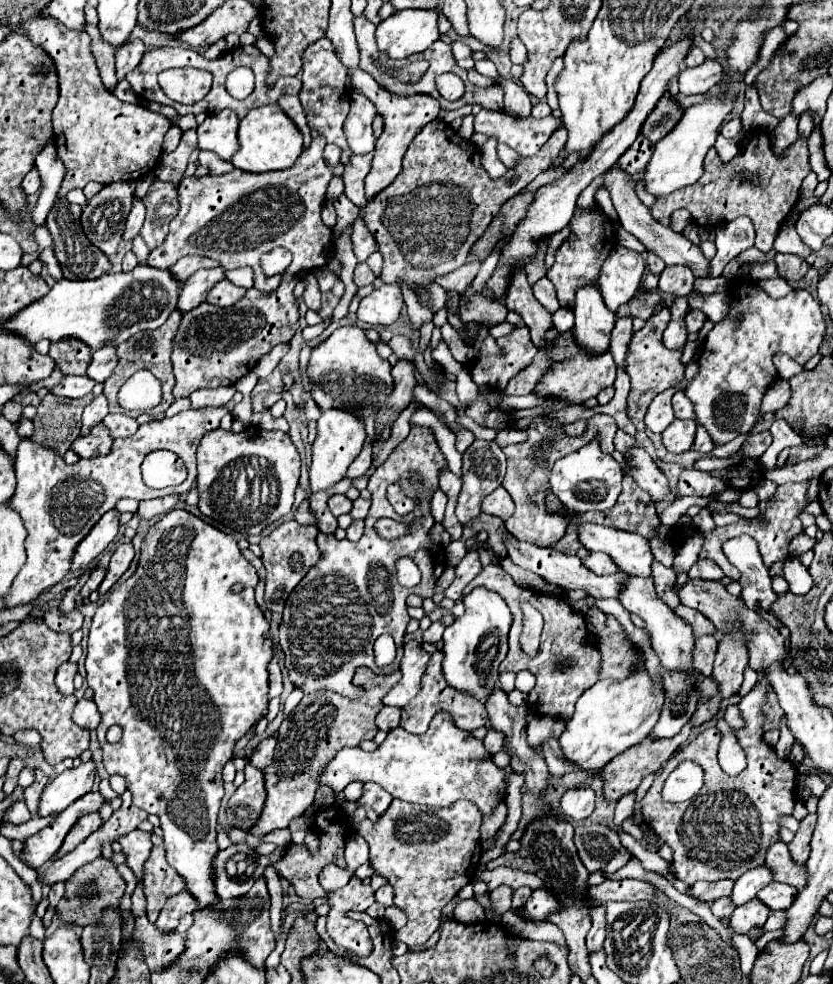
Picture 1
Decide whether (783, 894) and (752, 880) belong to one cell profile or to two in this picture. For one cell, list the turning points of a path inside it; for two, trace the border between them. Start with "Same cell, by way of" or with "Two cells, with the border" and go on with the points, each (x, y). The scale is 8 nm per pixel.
Two cells, with the border (756, 898), (757, 893), (759, 893), (759, 891), (761, 891), (763, 887), (766, 887), (770, 882), (773, 882), (774, 880)

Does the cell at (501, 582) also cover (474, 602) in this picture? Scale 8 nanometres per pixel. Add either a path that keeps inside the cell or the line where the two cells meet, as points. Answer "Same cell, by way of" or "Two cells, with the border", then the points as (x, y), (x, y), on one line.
Two cells, with the border (463, 597), (469, 595), (477, 587), (484, 587), (487, 591), (497, 592), (511, 610), (512, 624)

